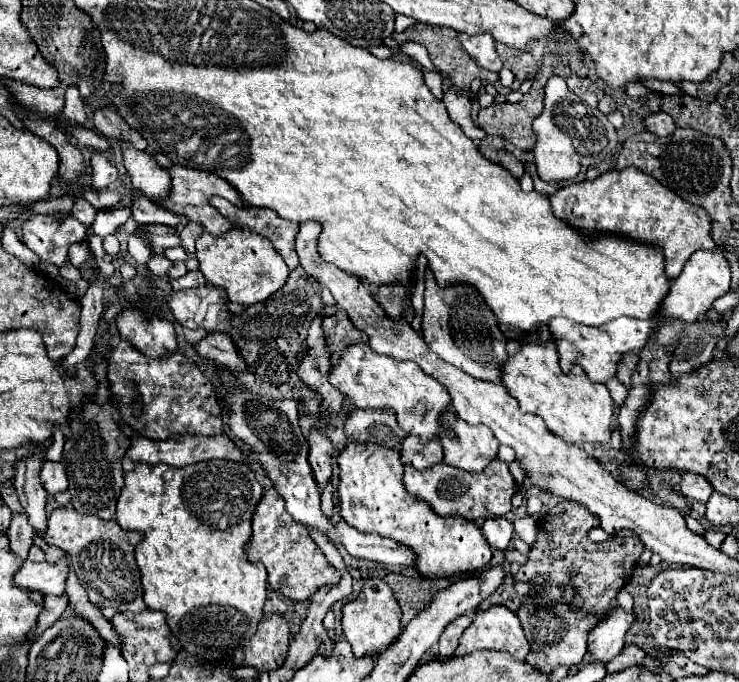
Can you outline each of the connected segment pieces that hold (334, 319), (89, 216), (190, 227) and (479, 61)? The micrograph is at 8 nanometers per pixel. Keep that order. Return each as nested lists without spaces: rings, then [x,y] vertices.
[[[336,311],[330,317],[324,317],[322,321],[324,327],[324,335],[326,335],[326,343],[332,351],[332,359],[338,359],[340,353],[344,351],[344,347],[364,341],[366,337],[352,325],[352,321],[348,319],[348,313],[344,311]]]
[[[78,197],[70,213],[74,219],[80,219],[80,223],[84,223],[84,227],[88,227],[88,237],[92,237],[92,219],[96,219],[98,211],[88,201]]]
[[[188,223],[188,225],[182,229],[182,233],[180,233],[182,243],[180,243],[180,247],[182,247],[188,255],[194,255],[194,243],[196,243],[196,237],[198,237],[202,231],[204,231],[202,225],[196,225],[196,223]]]
[[[458,33],[460,35],[460,45],[464,47],[464,51],[468,51],[468,55],[472,57],[472,61],[484,69],[490,71],[500,71],[502,59],[496,53],[494,47],[494,39],[488,33],[480,33],[480,35],[468,35],[468,33]]]

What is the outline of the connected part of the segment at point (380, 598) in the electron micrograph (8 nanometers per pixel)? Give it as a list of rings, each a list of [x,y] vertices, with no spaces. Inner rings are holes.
[[[368,579],[364,591],[350,603],[342,607],[342,633],[346,641],[352,645],[354,655],[364,657],[364,655],[376,655],[382,649],[386,649],[390,643],[396,641],[400,635],[400,605],[394,597],[394,591],[382,581],[382,579]]]

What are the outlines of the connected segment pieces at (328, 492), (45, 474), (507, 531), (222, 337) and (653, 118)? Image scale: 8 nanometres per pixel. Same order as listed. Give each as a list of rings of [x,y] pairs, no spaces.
[[[328,483],[328,487],[322,491],[322,505],[320,505],[320,509],[322,509],[322,513],[326,515],[326,517],[332,517],[332,513],[334,513],[334,503],[332,503],[332,483]]]
[[[44,461],[42,469],[40,469],[40,481],[42,481],[42,487],[50,495],[56,495],[56,493],[62,493],[68,489],[68,477],[66,477],[62,463]]]
[[[494,517],[494,519],[486,519],[486,523],[482,525],[482,535],[486,537],[486,541],[490,543],[492,549],[504,551],[510,545],[512,539],[512,521],[508,521],[506,517]]]
[[[208,333],[202,341],[198,341],[192,347],[200,357],[206,357],[210,361],[218,361],[220,365],[226,365],[234,371],[246,369],[246,363],[238,355],[232,339],[226,333]]]
[[[660,111],[660,113],[652,113],[650,117],[646,117],[644,127],[646,127],[646,131],[650,131],[650,133],[654,133],[658,137],[666,137],[676,129],[676,123],[670,119],[668,113]]]

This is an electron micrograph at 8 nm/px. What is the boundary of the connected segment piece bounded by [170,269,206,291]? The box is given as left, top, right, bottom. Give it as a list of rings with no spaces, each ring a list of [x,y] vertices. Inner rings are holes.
[[[196,269],[196,271],[188,271],[188,273],[186,273],[184,277],[180,277],[180,279],[170,281],[170,285],[172,285],[174,291],[182,291],[182,289],[190,289],[190,287],[206,285],[206,279],[204,279],[204,275]]]

